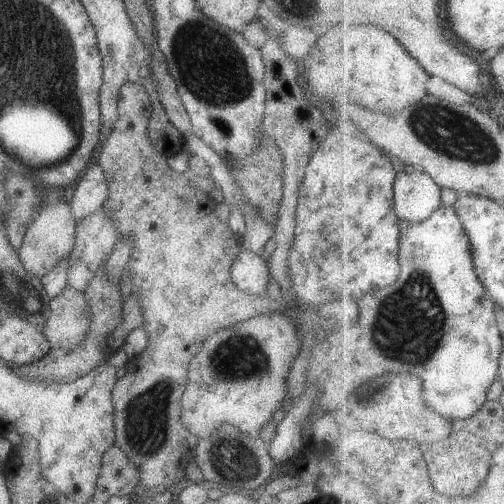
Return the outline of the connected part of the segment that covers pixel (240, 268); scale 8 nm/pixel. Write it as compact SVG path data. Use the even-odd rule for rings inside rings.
M241 251L233 260L229 274L233 284L241 292L247 292L253 296L266 294L267 282L269 282L268 262L261 256L251 251Z

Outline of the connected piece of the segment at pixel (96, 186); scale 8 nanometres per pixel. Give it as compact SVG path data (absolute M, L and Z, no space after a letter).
M89 162L83 171L83 176L79 178L68 204L75 222L79 222L85 216L91 216L95 210L99 210L107 198L107 193L105 175L101 172L99 164Z

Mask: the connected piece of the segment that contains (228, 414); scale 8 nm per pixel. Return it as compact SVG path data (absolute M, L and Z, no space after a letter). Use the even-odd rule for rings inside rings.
M267 312L251 316L243 322L232 324L219 332L213 332L201 343L199 352L189 360L187 384L180 398L180 420L195 438L207 438L221 424L230 424L243 434L255 438L259 430L271 421L273 412L287 393L287 373L301 345L295 334L295 325L285 312Z

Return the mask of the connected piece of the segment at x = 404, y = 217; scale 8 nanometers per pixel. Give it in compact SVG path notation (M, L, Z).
M403 169L394 189L395 212L401 222L423 222L443 204L441 186L420 170Z

